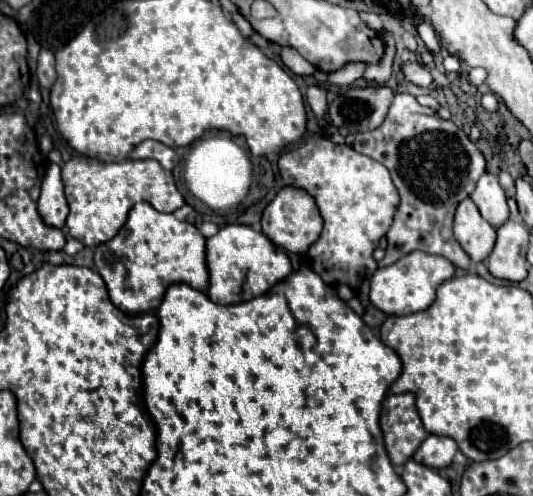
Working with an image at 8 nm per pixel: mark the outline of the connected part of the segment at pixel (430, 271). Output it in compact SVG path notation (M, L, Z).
M411 252L399 258L395 264L379 268L371 278L371 292L369 298L375 308L383 310L385 314L413 314L429 308L435 300L437 288L455 276L455 266L443 256L425 254L425 252Z

